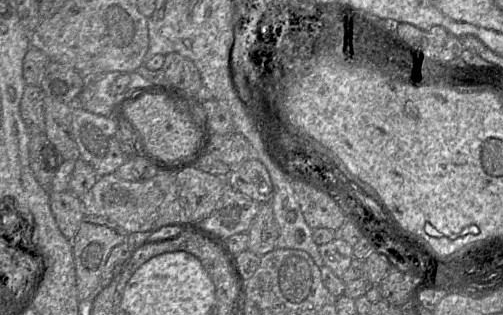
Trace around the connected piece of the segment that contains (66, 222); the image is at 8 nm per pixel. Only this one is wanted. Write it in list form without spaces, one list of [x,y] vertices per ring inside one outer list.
[[[49,191],[49,201],[60,231],[68,240],[72,240],[85,216],[81,199],[69,191]]]

